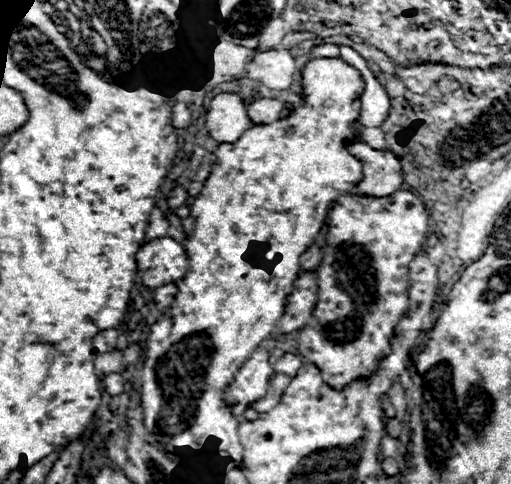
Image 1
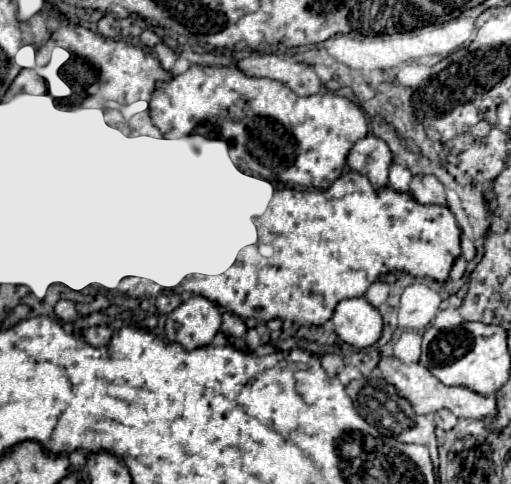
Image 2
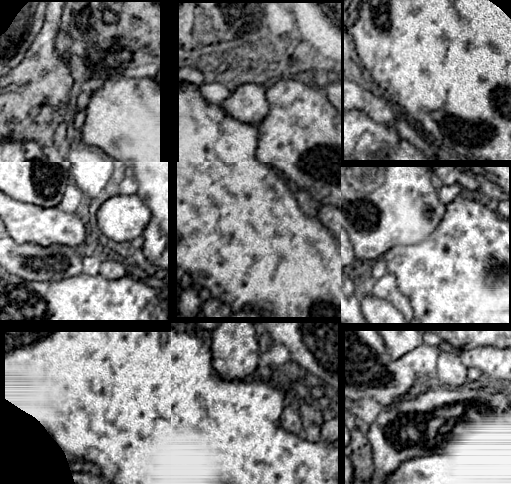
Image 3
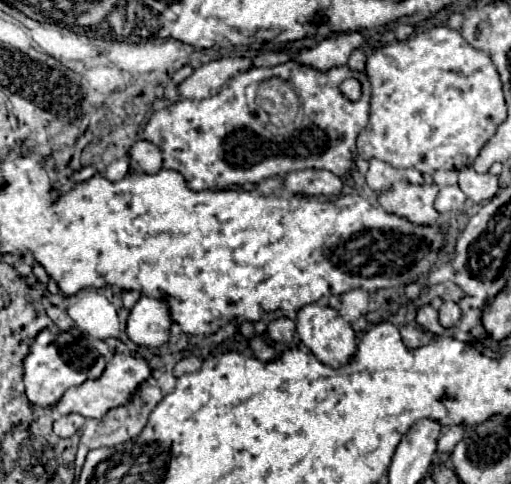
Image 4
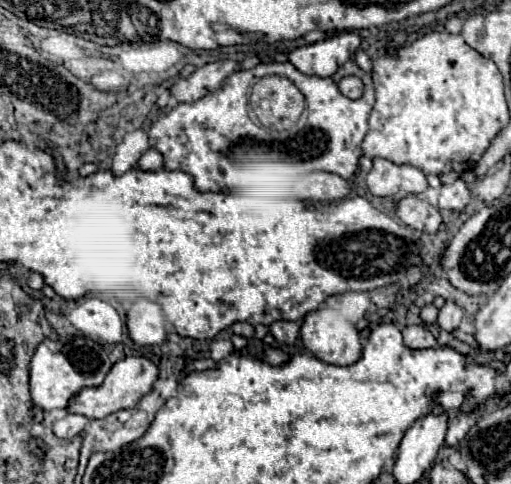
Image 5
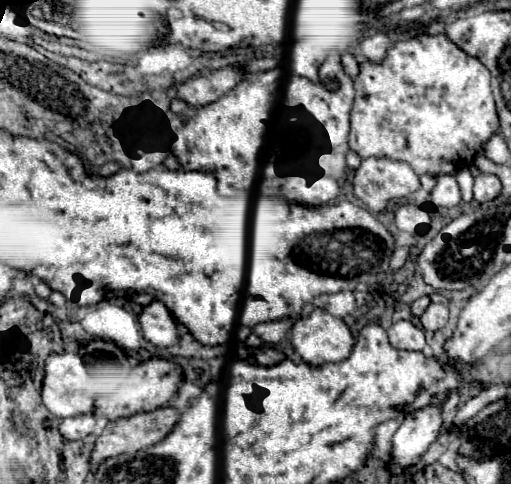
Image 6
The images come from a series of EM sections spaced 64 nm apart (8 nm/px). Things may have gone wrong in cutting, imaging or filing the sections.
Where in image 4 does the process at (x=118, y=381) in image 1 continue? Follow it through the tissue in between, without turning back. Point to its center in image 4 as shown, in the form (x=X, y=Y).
(x=450, y=314)

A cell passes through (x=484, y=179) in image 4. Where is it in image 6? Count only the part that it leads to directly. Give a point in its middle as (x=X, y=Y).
(x=488, y=187)

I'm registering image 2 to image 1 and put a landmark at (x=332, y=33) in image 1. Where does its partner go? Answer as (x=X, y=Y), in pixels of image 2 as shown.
(x=476, y=263)

